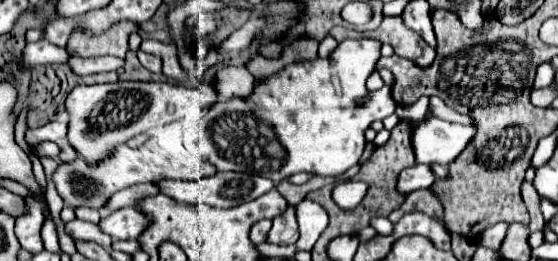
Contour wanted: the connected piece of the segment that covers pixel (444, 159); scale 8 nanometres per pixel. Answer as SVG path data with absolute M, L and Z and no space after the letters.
M437 117L415 125L411 141L417 163L451 165L451 161L455 161L455 157L459 157L459 153L471 143L475 133L475 125L449 123Z

